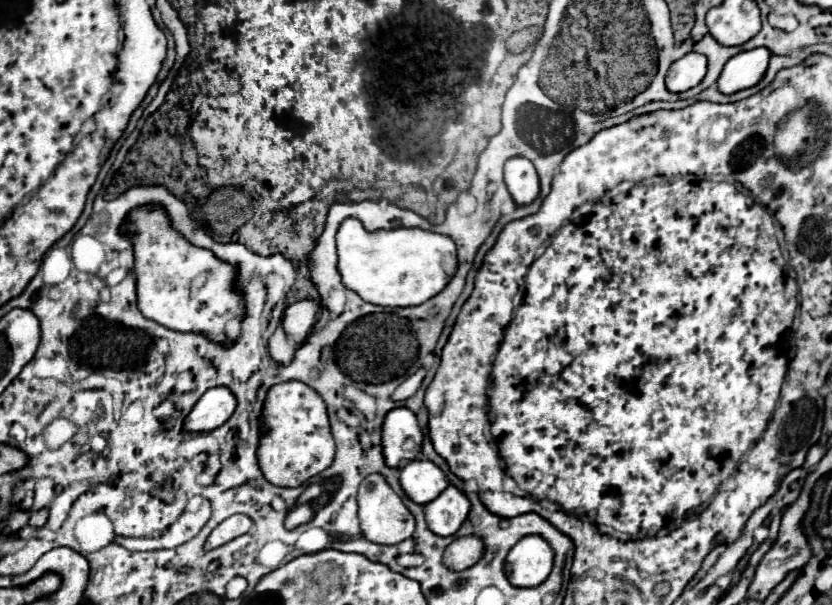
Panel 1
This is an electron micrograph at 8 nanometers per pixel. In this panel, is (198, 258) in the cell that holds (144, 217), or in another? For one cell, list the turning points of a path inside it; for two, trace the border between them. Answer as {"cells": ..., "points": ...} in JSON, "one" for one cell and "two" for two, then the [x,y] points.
{"cells":"one","points":[[173,243],[182,268]]}

